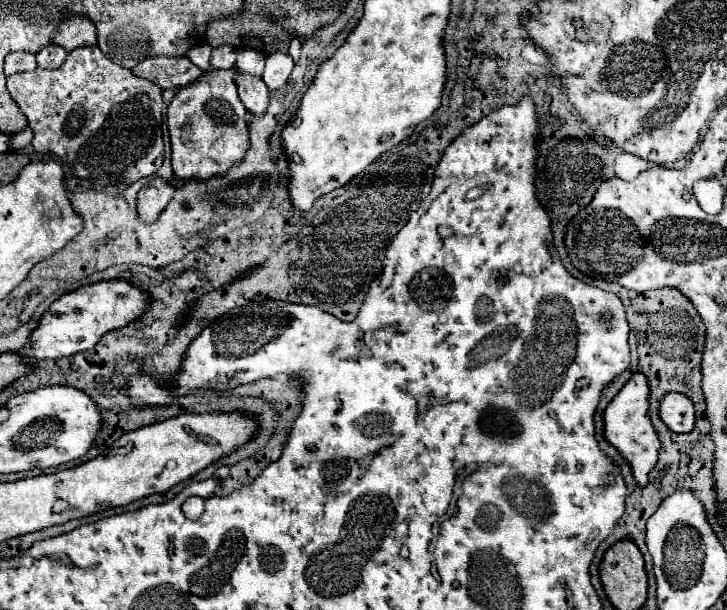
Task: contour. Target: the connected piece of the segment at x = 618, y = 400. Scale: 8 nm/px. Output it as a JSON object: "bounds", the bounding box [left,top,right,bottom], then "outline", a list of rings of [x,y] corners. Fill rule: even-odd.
{"bounds":[604,373,658,487],"outline":[[[634,373],[632,379],[618,391],[618,395],[604,409],[604,439],[626,459],[632,469],[638,487],[644,487],[648,481],[650,469],[658,461],[658,435],[650,425],[648,417],[648,385],[642,373]]]}

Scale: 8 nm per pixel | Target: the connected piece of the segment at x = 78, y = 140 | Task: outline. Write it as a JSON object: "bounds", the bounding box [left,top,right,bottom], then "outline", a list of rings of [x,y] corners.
{"bounds":[8,47,164,183],"outline":[[[78,47],[70,51],[66,63],[54,71],[36,67],[28,73],[10,75],[8,91],[28,117],[28,125],[34,131],[32,147],[36,151],[56,153],[60,159],[64,159],[66,149],[66,165],[74,171],[86,167],[88,181],[100,181],[102,177],[112,175],[114,183],[134,183],[154,175],[164,161],[162,91],[152,81],[132,77],[130,69],[112,63],[98,47]]]}

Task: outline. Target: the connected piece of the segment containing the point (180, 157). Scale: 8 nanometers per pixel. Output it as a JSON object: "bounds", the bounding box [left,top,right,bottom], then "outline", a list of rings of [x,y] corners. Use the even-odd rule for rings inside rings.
{"bounds":[166,69,250,179],"outline":[[[212,69],[200,75],[190,85],[178,89],[172,97],[166,117],[172,143],[172,167],[178,179],[208,179],[212,175],[226,173],[236,161],[242,161],[250,147],[246,107],[242,105],[232,69]]]}

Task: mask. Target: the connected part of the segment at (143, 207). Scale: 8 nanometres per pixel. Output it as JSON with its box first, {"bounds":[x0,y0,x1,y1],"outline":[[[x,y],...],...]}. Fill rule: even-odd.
{"bounds":[138,177,174,223],"outline":[[[154,177],[148,185],[144,185],[138,193],[138,215],[142,217],[142,221],[154,223],[172,195],[174,187],[162,177]]]}

